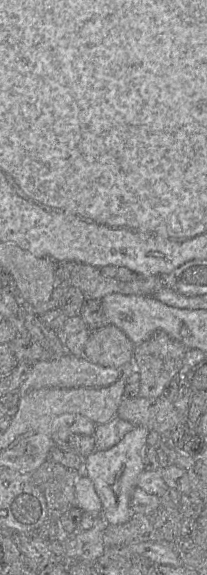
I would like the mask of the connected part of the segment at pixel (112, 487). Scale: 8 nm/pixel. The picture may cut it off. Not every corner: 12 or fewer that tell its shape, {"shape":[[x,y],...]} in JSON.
{"shape":[[149,431],[82,458],[107,525],[126,523]]}

